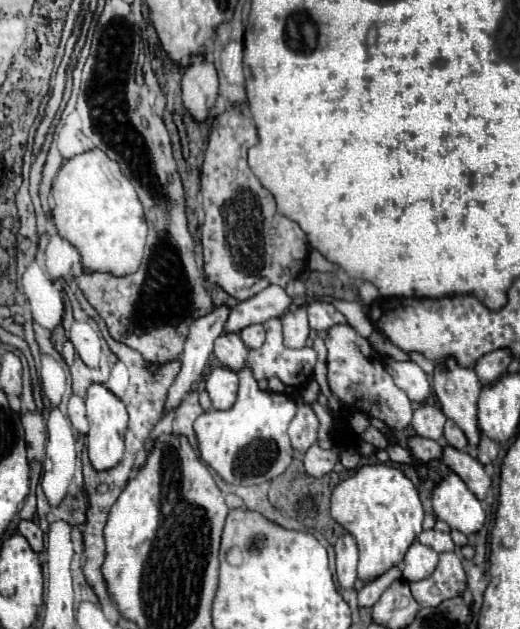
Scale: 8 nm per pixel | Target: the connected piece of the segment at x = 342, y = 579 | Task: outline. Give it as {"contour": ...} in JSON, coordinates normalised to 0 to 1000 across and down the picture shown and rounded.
{"contour":[[[658,851],[646,866],[646,921],[658,936],[681,936],[685,924],[685,898],[688,898],[688,870],[677,851]]]}

